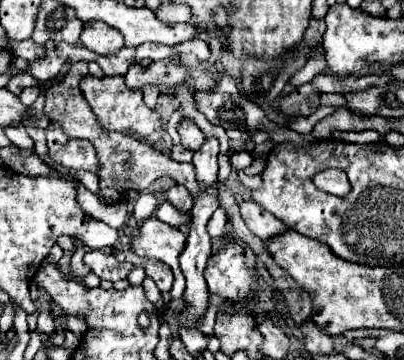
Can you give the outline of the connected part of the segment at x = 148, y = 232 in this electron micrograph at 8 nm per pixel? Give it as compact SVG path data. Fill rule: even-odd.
M147 218L139 228L139 234L131 238L131 252L135 252L141 258L161 260L172 269L172 300L181 298L185 290L185 277L179 266L179 254L183 246L185 234L179 228L171 228L157 218Z

